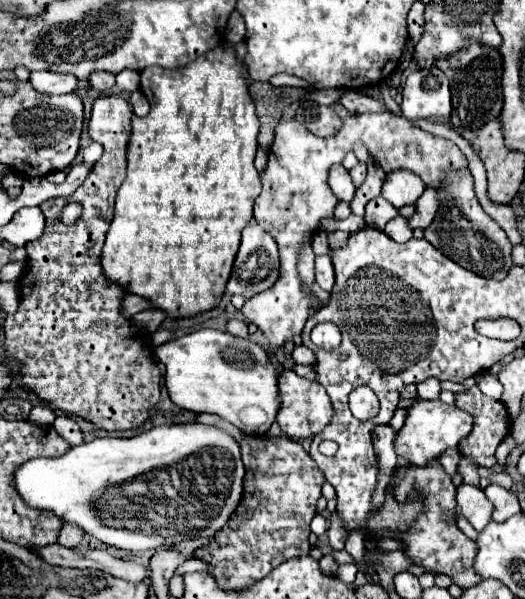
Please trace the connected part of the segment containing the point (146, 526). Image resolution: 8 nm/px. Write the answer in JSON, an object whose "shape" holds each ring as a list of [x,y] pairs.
{"shape":[[[200,423],[158,425],[130,439],[94,439],[58,459],[32,459],[16,471],[16,489],[30,507],[54,511],[64,523],[80,525],[106,545],[142,553],[184,539],[212,537],[230,519],[242,497],[244,465],[238,443],[222,429]]]}

